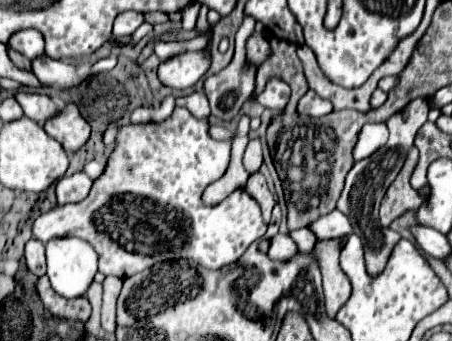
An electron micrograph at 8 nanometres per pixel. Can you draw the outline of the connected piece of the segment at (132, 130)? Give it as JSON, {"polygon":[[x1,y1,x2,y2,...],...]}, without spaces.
{"polygon":[[176,106,172,116,162,122,120,126,106,168,100,178,94,180,88,196,82,202,54,206,52,210,40,214,32,224,32,236,40,242,48,242,56,236,82,238,90,242,98,254,98,272,118,278,142,272,146,266,162,262,162,258,196,258,196,262,204,268,234,264,252,242,262,242,266,224,260,216,258,202,250,198,246,190,232,192,216,206,206,206,202,202,202,192,208,184,222,178,222,172,226,172,230,160,230,142,214,140,208,128,208,118,194,118,180,106]]}

